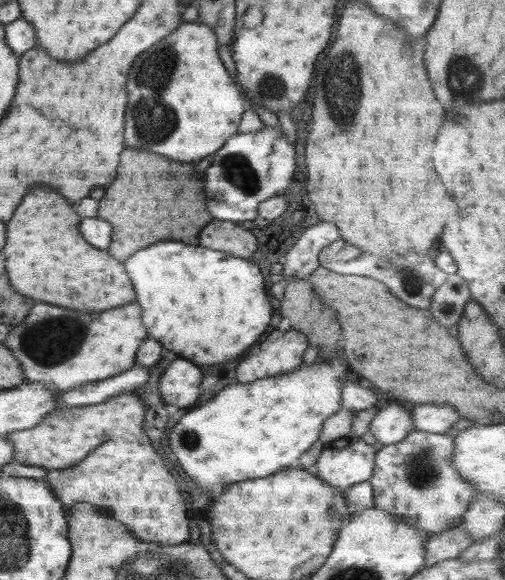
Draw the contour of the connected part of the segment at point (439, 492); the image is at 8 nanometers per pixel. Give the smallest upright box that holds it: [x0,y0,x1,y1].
[372,430,477,534]

